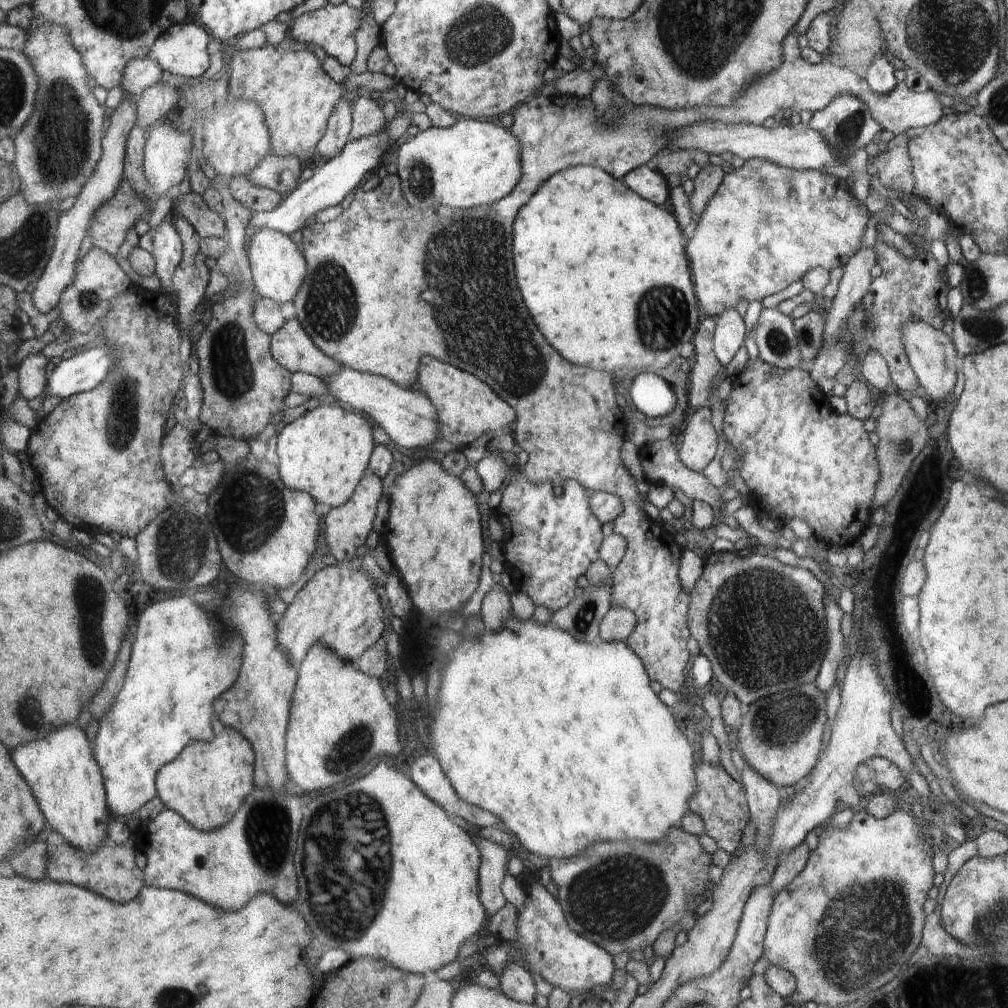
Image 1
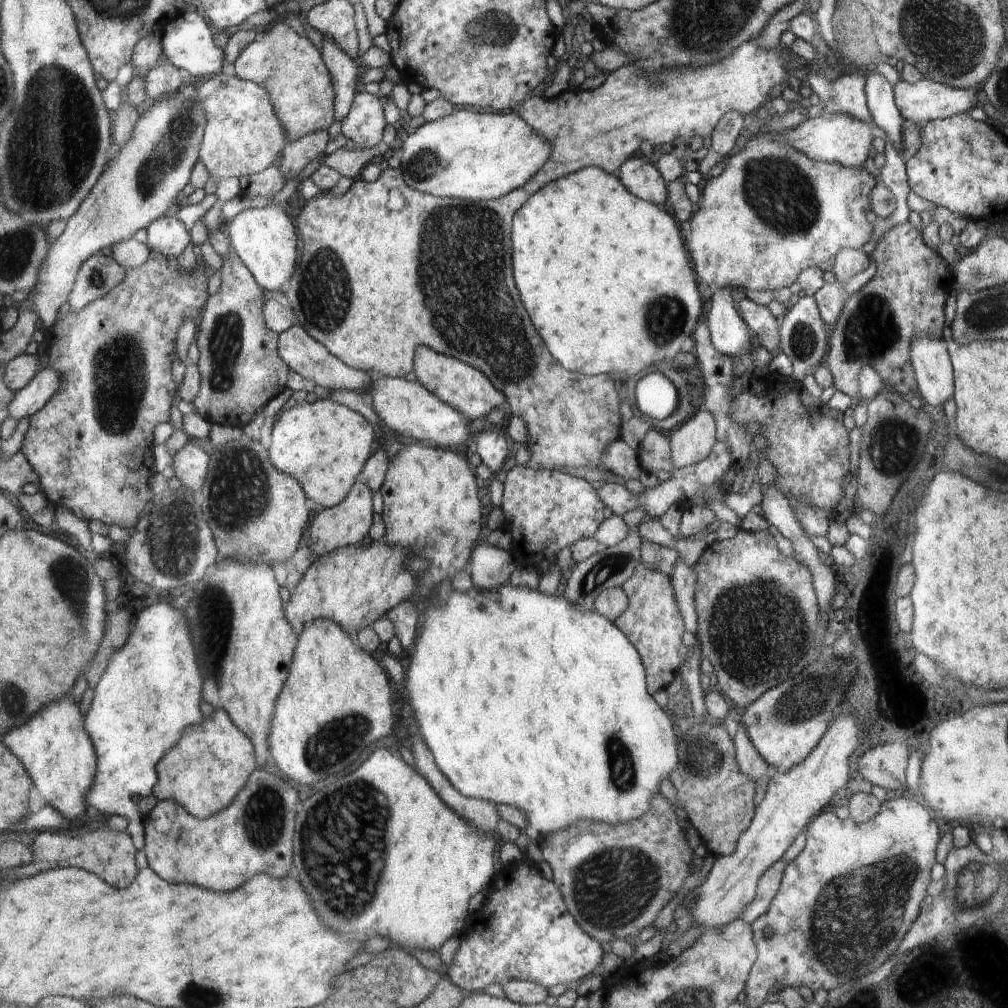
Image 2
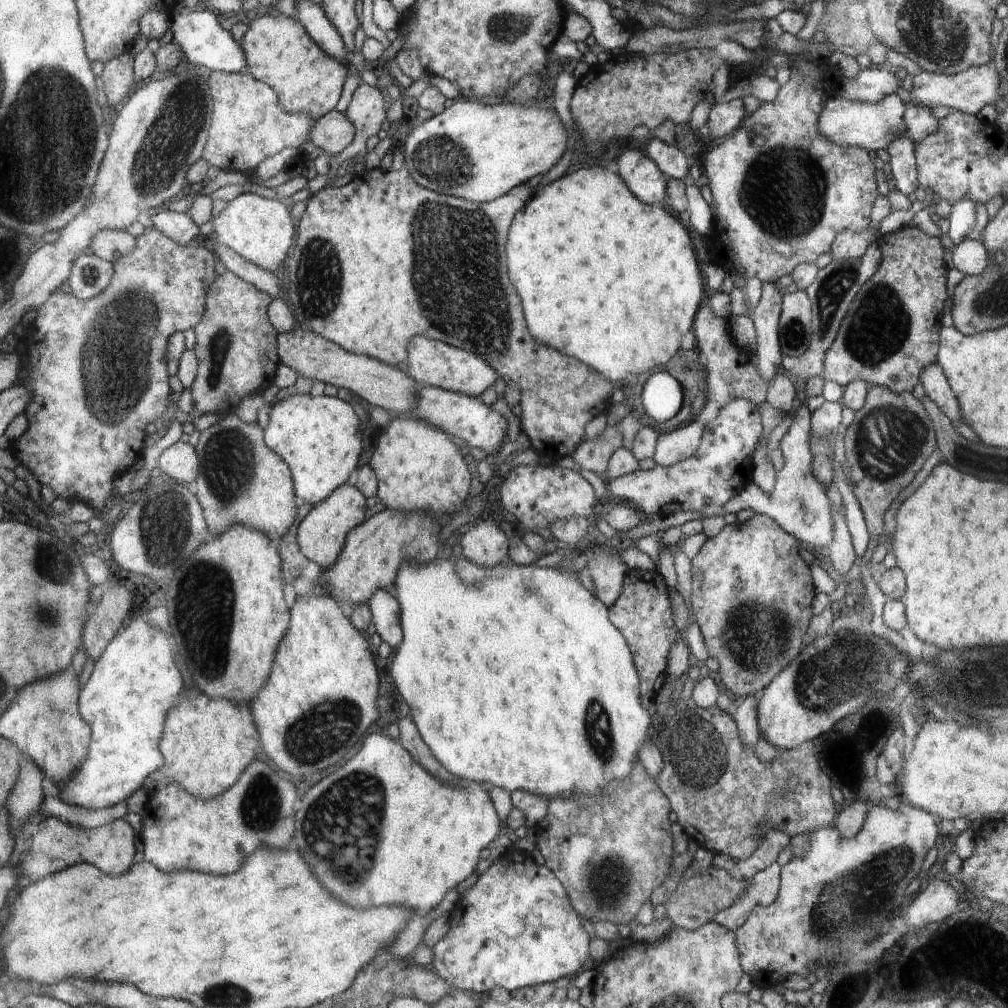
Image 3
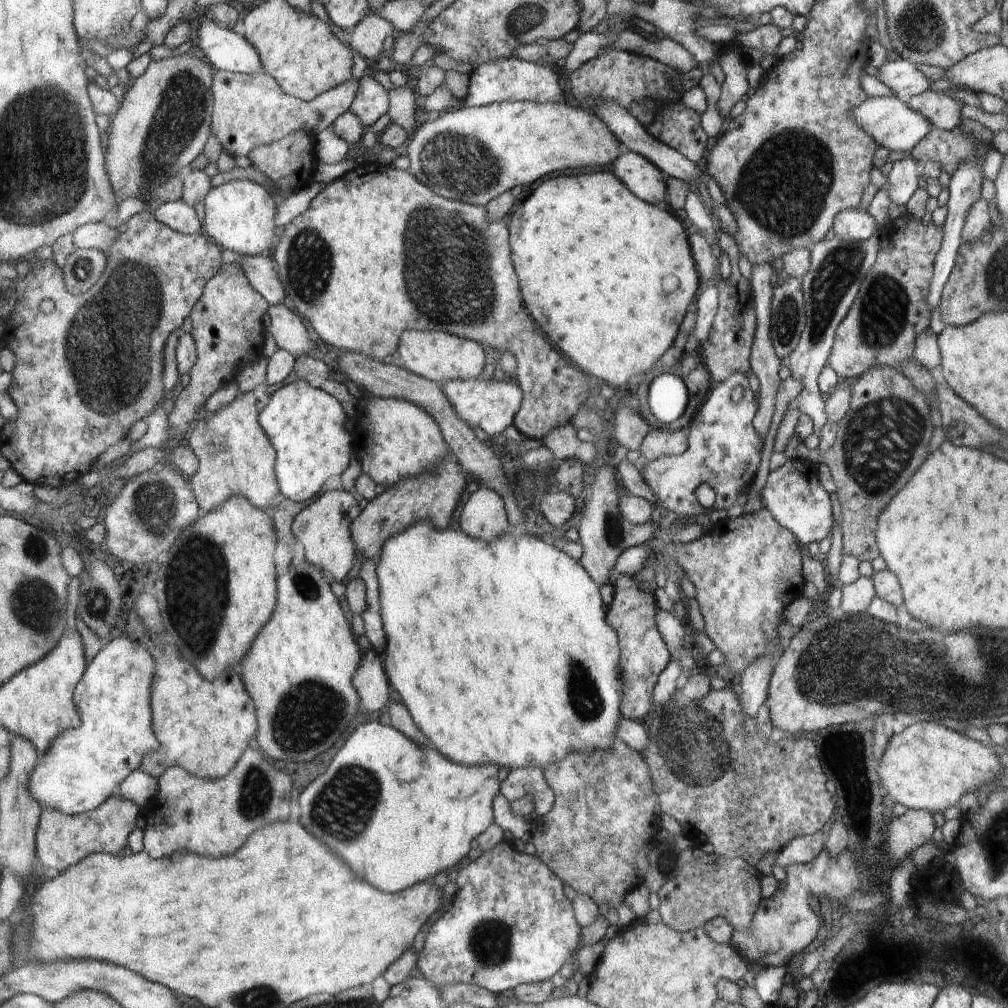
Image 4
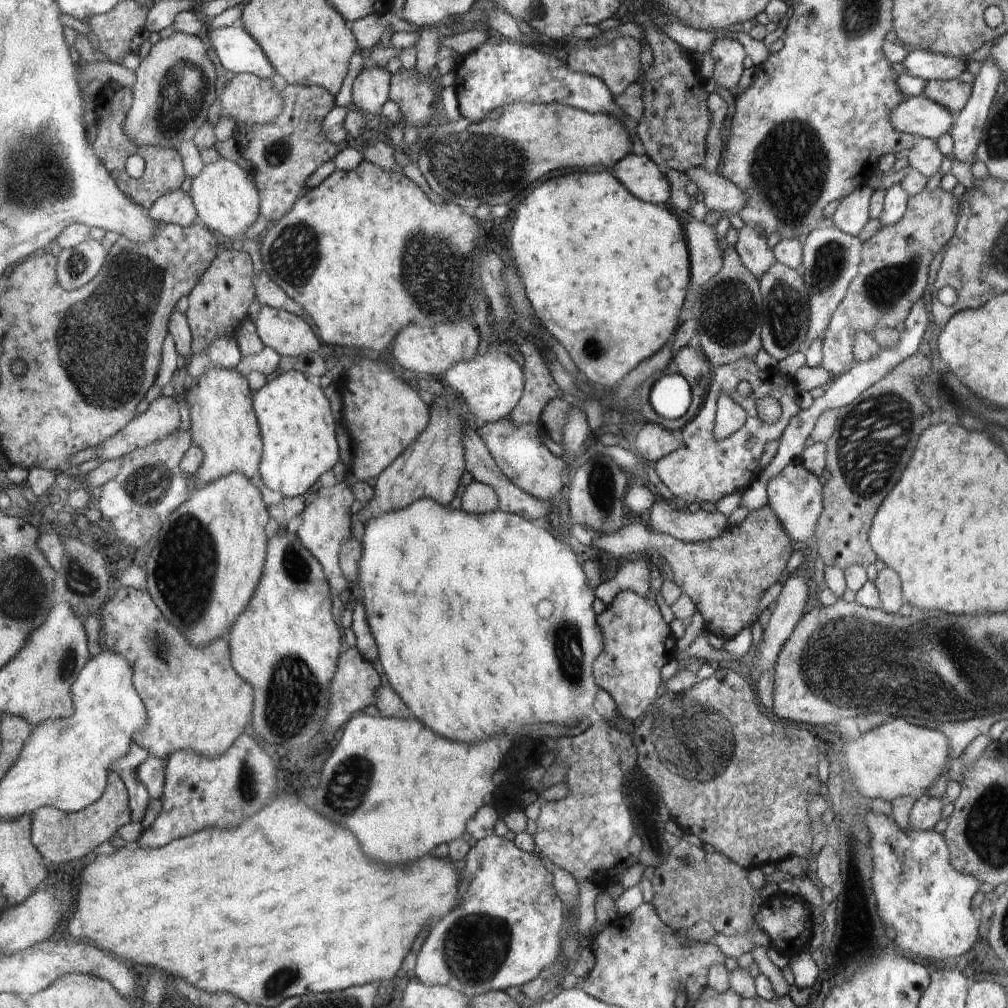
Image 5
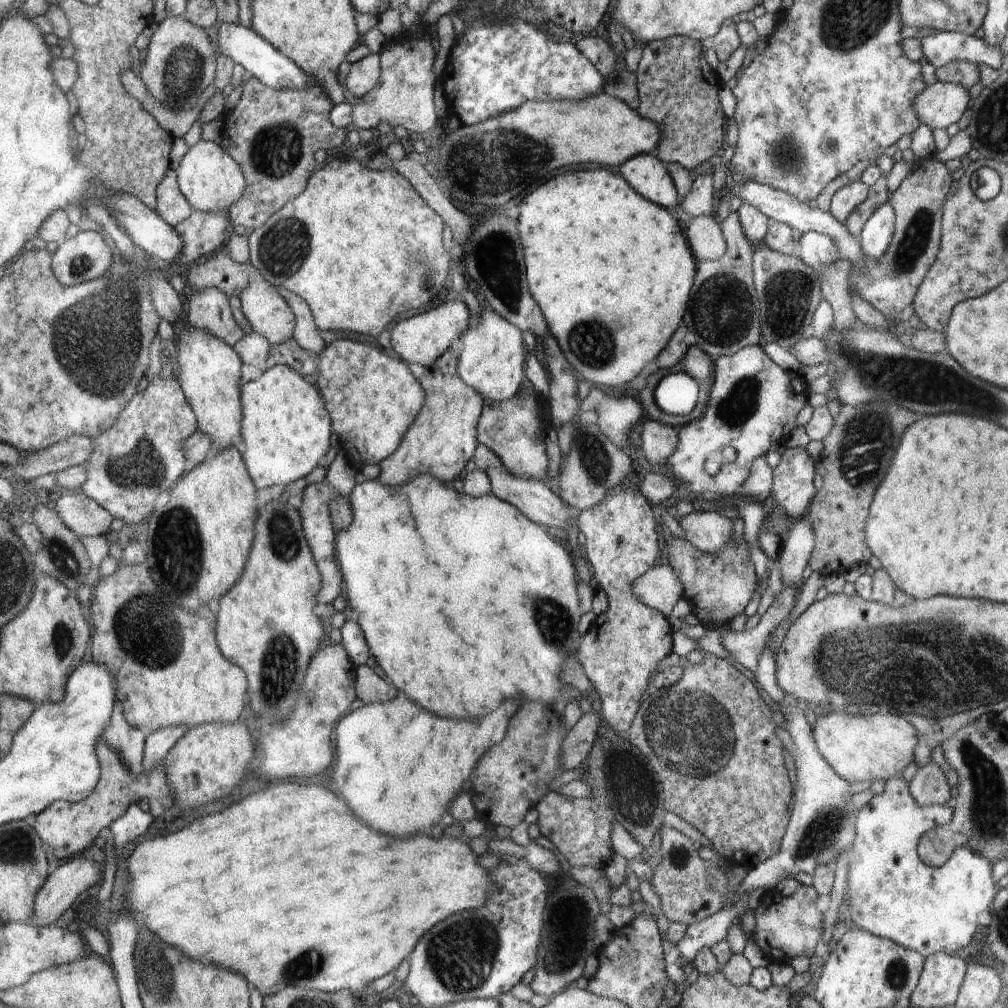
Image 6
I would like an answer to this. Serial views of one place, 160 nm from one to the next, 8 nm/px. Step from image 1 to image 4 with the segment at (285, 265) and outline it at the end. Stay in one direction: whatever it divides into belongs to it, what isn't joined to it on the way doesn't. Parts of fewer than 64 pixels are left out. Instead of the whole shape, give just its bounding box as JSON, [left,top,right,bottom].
[202,179,279,256]

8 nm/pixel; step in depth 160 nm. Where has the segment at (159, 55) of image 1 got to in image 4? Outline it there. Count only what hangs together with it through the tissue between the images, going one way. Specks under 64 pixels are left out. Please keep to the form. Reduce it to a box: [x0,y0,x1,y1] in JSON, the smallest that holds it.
[196,19,263,75]

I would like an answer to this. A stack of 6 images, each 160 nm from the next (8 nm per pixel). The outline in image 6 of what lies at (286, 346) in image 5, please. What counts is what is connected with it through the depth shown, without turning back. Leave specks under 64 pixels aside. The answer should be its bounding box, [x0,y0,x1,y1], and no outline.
[239,268,295,345]

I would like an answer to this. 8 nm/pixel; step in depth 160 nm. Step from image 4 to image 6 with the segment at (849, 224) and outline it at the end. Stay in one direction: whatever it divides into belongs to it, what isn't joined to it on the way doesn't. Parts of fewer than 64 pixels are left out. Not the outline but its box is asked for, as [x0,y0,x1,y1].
[831,180,870,226]

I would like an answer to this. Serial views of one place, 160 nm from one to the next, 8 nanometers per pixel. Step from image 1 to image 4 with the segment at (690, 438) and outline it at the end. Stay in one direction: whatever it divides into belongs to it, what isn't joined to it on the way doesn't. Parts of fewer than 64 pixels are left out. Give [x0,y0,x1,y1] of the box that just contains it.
[640,425,689,461]

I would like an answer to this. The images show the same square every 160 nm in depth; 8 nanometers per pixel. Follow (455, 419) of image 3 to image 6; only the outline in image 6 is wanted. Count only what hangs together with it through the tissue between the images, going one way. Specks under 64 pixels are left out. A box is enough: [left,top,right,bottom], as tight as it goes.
[460,304,524,401]

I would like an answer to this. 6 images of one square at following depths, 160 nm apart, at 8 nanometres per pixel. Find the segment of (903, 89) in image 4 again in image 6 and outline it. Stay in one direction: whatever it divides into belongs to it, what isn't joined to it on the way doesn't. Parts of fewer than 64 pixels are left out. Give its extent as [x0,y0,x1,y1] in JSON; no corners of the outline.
[921,31,1001,71]

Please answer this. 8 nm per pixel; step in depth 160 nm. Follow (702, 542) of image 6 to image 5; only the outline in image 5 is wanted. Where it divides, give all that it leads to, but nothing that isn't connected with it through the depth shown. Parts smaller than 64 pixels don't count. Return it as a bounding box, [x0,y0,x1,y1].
[644,495,728,543]

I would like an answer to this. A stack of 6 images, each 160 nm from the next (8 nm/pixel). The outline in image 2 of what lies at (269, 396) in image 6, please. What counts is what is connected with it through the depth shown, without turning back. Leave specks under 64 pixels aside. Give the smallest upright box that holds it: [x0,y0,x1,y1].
[269,400,372,508]

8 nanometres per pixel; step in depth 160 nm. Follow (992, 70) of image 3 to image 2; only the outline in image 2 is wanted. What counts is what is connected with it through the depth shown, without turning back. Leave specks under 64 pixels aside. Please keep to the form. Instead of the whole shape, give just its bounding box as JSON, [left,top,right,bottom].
[893,78,983,123]

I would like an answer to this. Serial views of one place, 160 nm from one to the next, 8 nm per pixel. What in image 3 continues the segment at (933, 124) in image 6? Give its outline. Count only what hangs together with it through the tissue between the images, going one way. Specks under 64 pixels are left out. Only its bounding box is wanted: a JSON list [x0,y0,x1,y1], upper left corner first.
[819,93,908,151]

